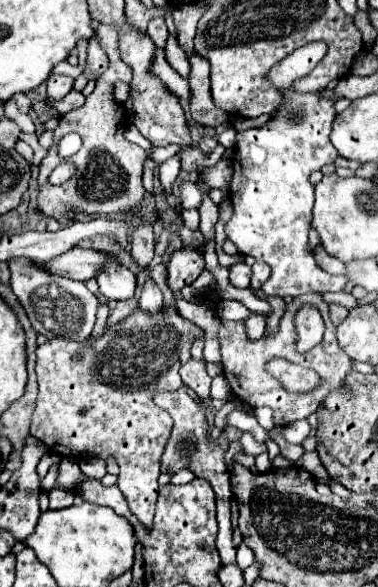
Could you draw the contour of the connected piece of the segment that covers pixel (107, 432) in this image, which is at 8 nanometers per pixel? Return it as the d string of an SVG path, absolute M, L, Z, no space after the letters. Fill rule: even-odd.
M163 308L155 314L147 314L143 310L135 310L123 322L111 326L107 334L103 334L95 342L73 342L67 338L47 340L37 348L37 382L39 396L31 422L31 436L39 438L51 452L67 458L87 458L97 456L103 460L115 458L119 464L119 480L117 486L123 492L131 512L143 524L143 528L151 530L151 522L155 516L157 502L157 478L161 474L159 458L165 450L167 438L171 434L171 416L155 406L153 394L157 390L179 390L183 386L179 368L191 358L189 348L195 338L203 338L203 332L193 322L185 320L177 308ZM81 352L83 358L73 362L71 356Z

